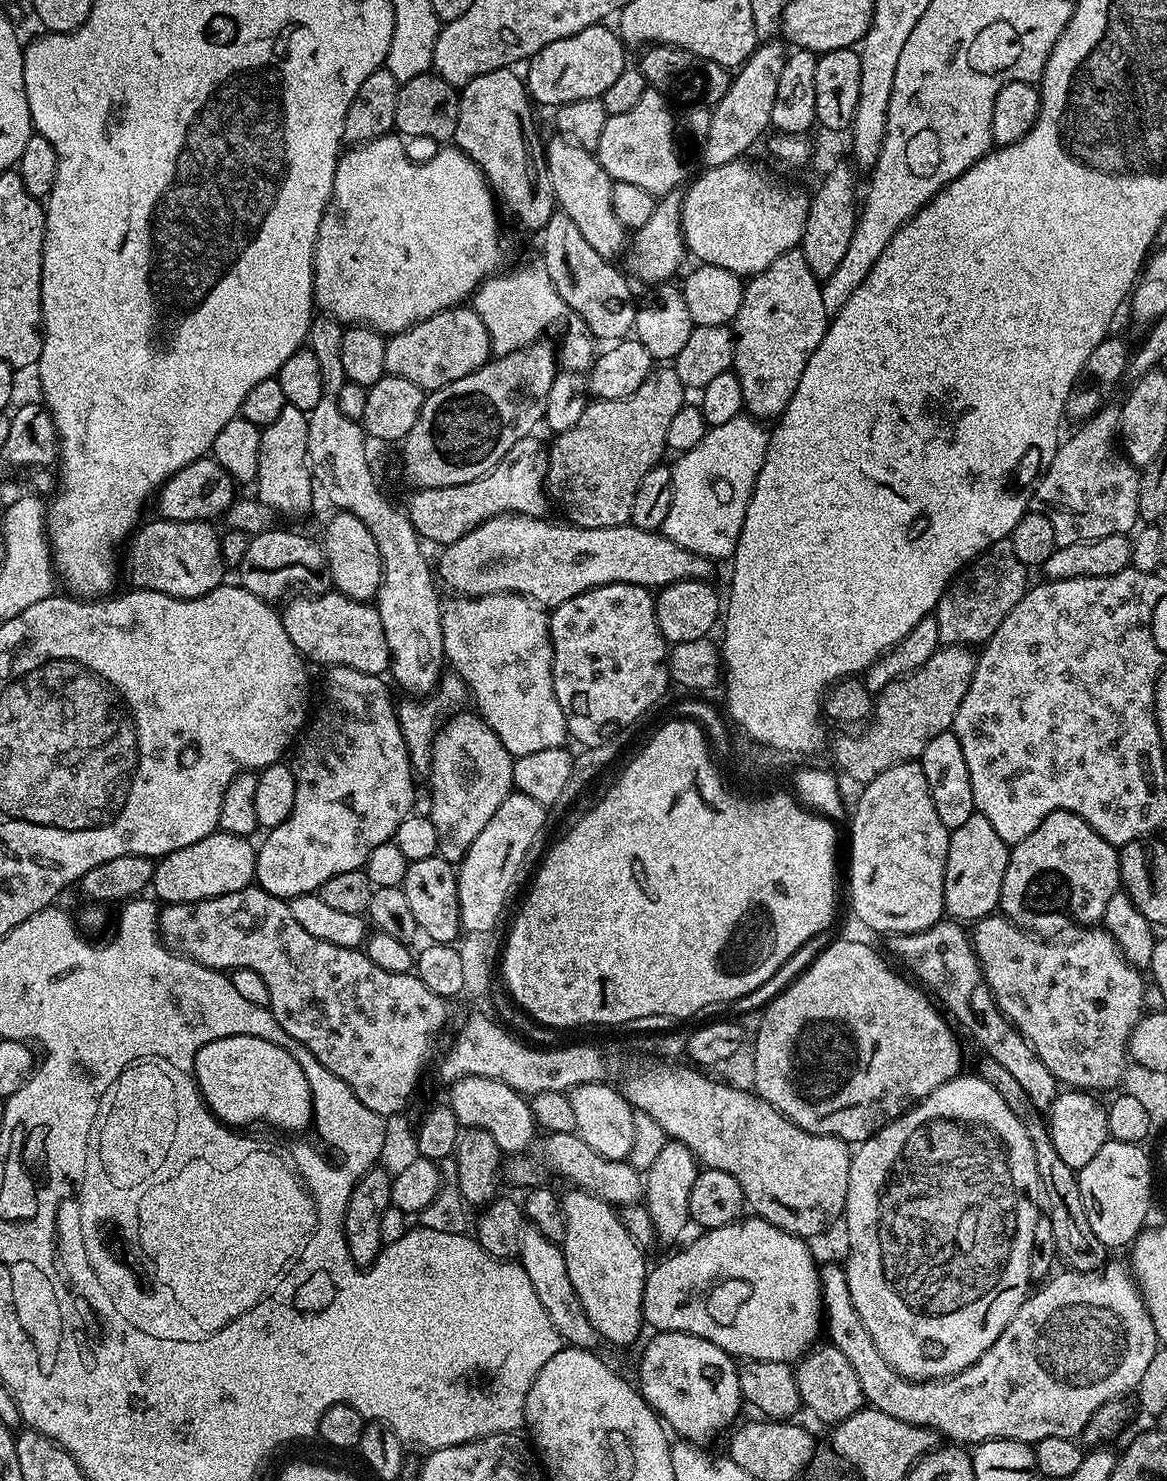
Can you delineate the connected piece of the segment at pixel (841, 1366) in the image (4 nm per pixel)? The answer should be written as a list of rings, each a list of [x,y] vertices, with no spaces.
[[[831,1342],[821,1343],[805,1352],[795,1361],[794,1371],[801,1405],[805,1409],[809,1408],[827,1426],[841,1424],[846,1418],[850,1418],[850,1414],[865,1407],[862,1386],[858,1383],[858,1374],[854,1374],[854,1366],[850,1366],[842,1350],[835,1348]]]

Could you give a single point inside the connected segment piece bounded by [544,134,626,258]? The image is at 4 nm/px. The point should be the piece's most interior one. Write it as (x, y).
(582, 189)

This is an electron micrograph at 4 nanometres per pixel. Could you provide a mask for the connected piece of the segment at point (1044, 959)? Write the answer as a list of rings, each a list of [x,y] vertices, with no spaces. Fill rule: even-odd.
[[[1003,914],[984,916],[975,921],[970,928],[972,948],[976,952],[980,969],[984,972],[984,980],[990,986],[992,996],[996,1000],[997,1006],[1000,1007],[1001,1014],[1027,1038],[1030,1046],[1038,1054],[1038,1058],[1042,1058],[1046,1070],[1050,1070],[1050,1074],[1054,1074],[1057,1082],[1072,1090],[1087,1090],[1093,1094],[1100,1094],[1103,1088],[1114,1087],[1123,1078],[1124,1071],[1130,1068],[1128,1039],[1134,1030],[1134,1026],[1146,1012],[1146,1007],[1144,1008],[1144,980],[1140,977],[1143,976],[1141,969],[1135,968],[1126,959],[1120,947],[1114,942],[1114,938],[1104,931],[1103,927],[1092,926],[1081,932],[1084,933],[1077,940],[1064,938],[1059,942],[1053,942],[1051,939],[1033,936],[1031,932],[1025,932],[1023,928],[1019,928],[1015,922],[1009,920]]]

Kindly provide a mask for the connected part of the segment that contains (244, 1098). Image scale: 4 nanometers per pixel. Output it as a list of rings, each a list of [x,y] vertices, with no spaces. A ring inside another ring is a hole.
[[[253,1036],[218,1038],[195,1055],[193,1078],[210,1110],[224,1124],[244,1128],[258,1121],[288,1132],[313,1123],[313,1102],[306,1074],[274,1042]]]

